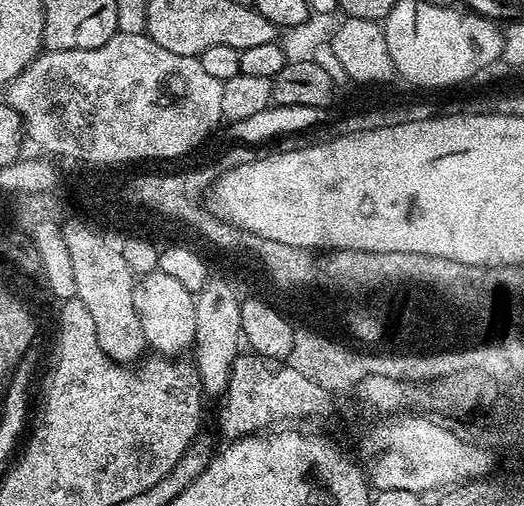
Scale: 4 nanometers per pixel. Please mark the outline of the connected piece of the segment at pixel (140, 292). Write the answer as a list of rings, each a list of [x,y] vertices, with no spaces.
[[[160,272],[147,273],[137,278],[134,287],[136,315],[140,315],[140,327],[144,327],[144,339],[151,350],[162,353],[163,358],[174,359],[191,348],[196,335],[195,294],[183,287],[172,275]]]

